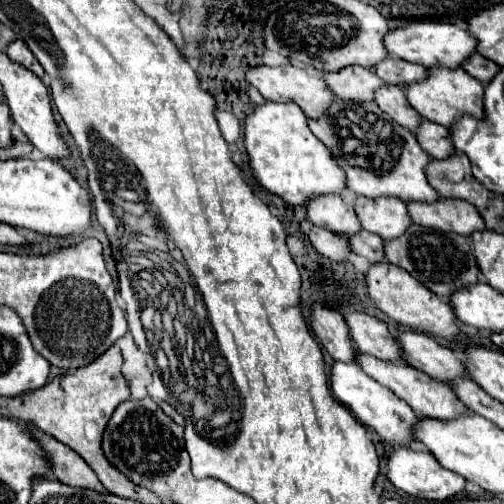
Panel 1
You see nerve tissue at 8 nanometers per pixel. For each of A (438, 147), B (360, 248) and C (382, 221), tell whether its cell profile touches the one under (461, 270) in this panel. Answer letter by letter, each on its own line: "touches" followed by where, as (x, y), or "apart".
A: apart
B: touches (384, 251)
C: touches (400, 235)

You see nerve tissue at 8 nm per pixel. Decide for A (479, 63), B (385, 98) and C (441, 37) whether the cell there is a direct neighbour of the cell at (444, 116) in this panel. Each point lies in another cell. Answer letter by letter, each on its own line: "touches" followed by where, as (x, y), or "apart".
A: touches (472, 76)
B: touches (411, 104)
C: touches (445, 67)

